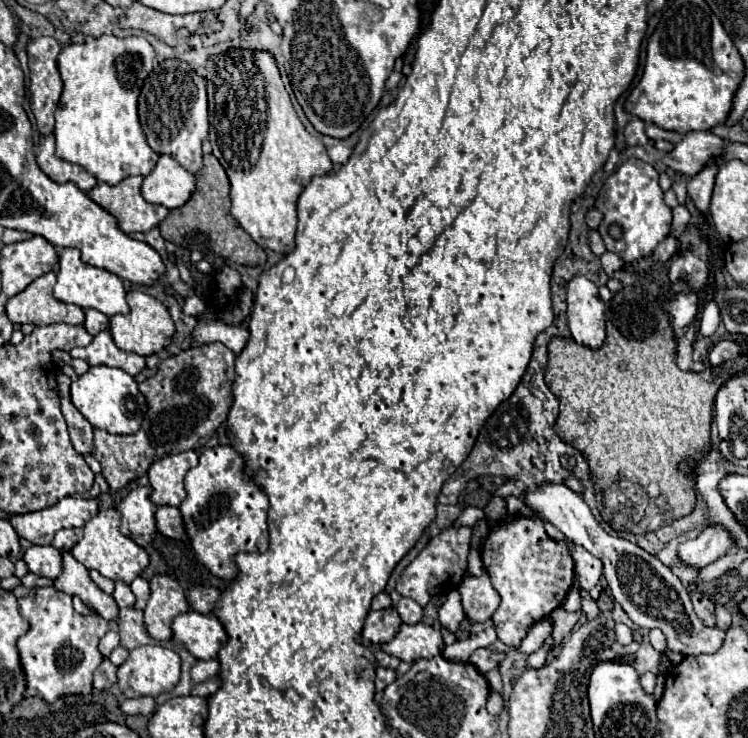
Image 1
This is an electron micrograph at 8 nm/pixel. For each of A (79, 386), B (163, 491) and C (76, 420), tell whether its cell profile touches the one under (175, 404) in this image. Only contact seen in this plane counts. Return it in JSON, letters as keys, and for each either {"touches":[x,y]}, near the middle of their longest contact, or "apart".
{"A":{"touches":[140,423]},"B":{"touches":[168,455]},"C":{"touches":[92,441]}}

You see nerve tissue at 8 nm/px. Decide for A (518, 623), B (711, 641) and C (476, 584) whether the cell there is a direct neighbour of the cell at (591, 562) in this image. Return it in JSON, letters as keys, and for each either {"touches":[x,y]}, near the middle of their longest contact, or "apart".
{"A":{"touches":[572,557]},"B":{"touches":[590,553]},"C":"apart"}

